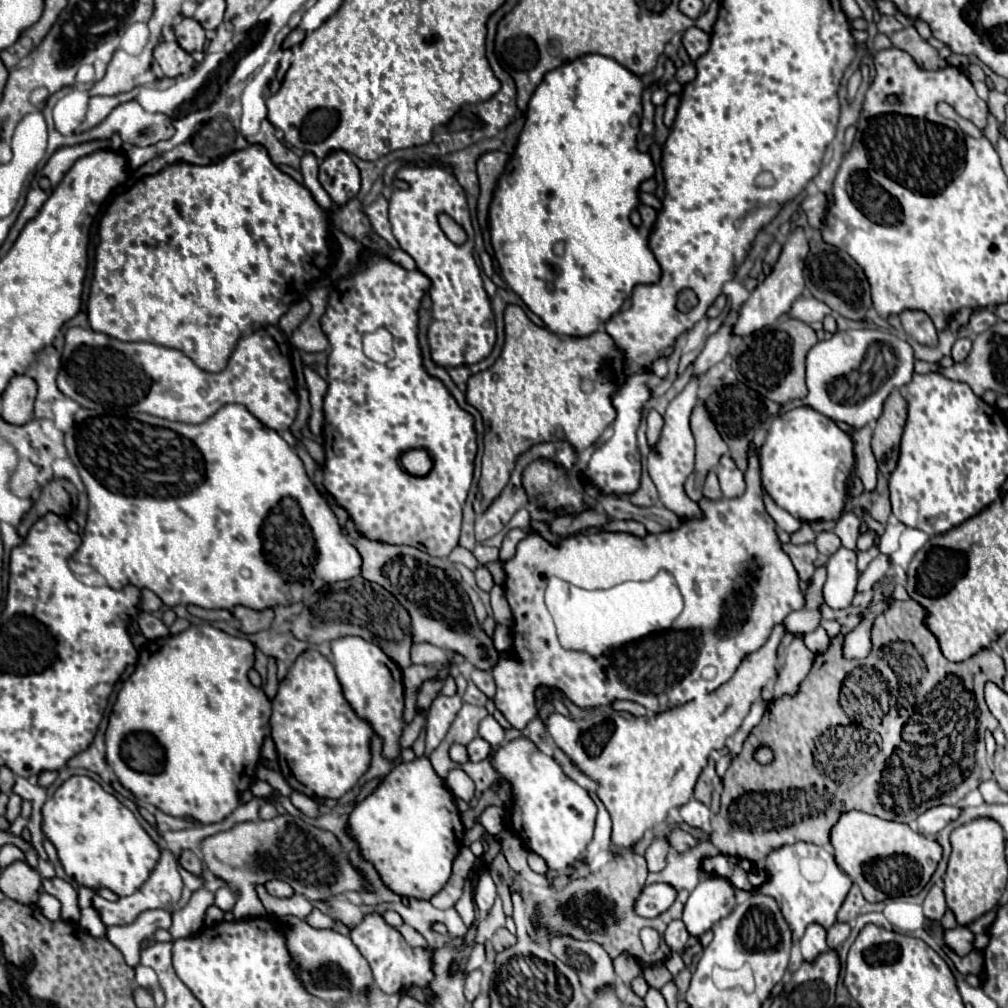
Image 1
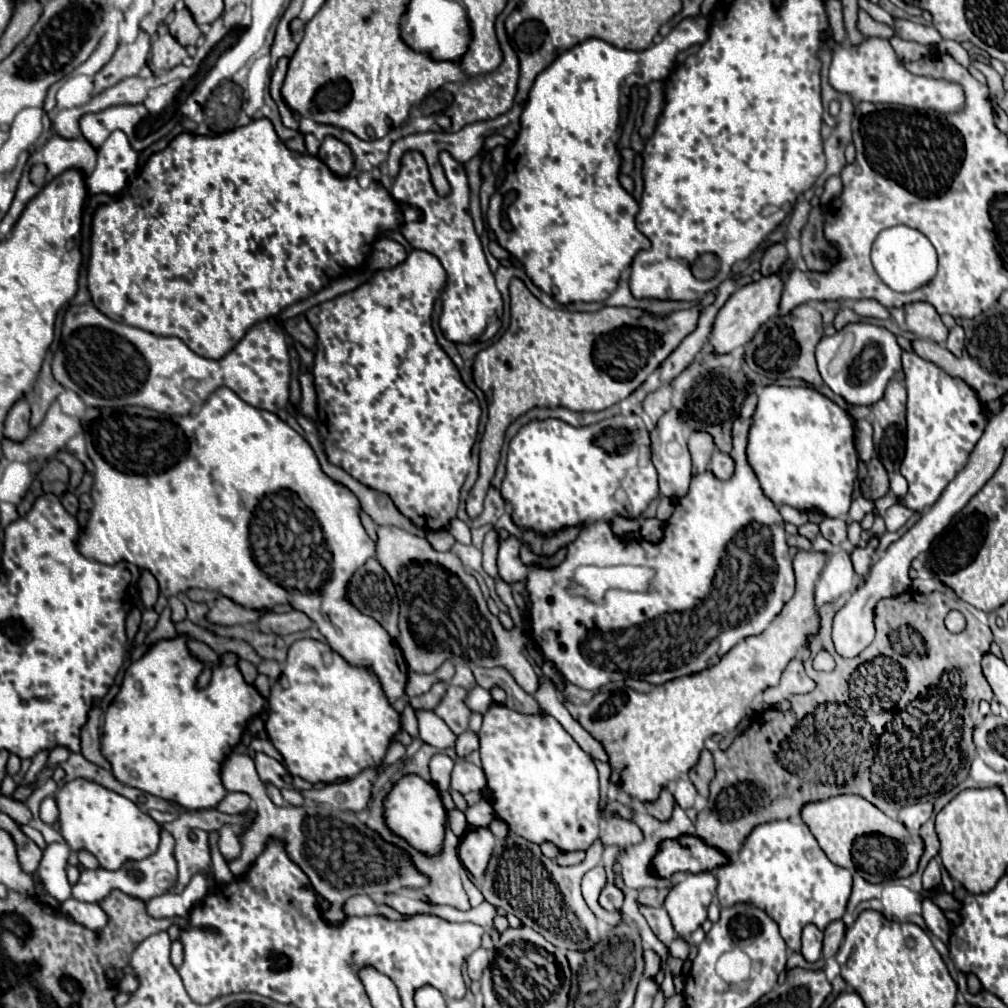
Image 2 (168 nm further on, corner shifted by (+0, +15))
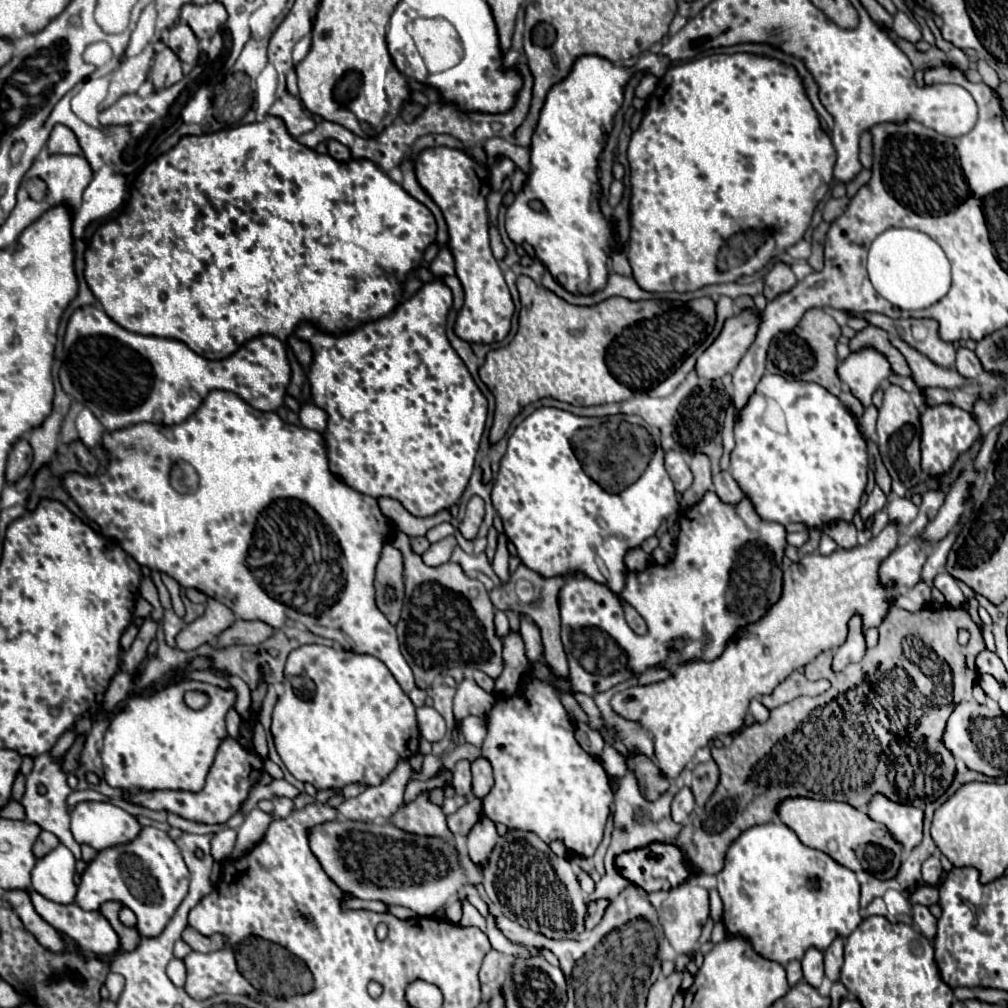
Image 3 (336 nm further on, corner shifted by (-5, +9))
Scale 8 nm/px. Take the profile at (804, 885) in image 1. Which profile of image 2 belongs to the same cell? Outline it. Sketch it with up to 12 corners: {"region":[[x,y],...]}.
{"region":[[802,822],[758,824],[714,868],[722,908],[750,904],[800,952],[844,916],[850,870]]}

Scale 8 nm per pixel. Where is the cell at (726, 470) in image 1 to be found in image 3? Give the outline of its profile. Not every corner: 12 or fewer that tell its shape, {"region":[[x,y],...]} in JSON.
{"region":[[725,470],[713,472],[713,486],[723,502],[743,498],[739,484]]}

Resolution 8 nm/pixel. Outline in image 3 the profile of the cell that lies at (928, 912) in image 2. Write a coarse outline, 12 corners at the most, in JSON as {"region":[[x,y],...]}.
{"region":[[913,904],[913,920],[921,934],[935,938],[937,918],[927,906]]}

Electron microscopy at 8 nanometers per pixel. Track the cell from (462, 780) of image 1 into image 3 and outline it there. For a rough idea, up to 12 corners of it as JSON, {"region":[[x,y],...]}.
{"region":[[485,758],[471,762],[473,796],[485,798],[493,772]]}

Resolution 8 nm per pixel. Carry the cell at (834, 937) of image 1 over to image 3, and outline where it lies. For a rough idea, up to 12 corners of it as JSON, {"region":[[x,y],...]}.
{"region":[[843,938],[825,950],[825,976],[839,980],[843,964]]}

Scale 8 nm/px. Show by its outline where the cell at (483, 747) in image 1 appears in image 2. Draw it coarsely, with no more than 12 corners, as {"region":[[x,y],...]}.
{"region":[[474,732],[458,736],[454,750],[460,758],[478,750]]}

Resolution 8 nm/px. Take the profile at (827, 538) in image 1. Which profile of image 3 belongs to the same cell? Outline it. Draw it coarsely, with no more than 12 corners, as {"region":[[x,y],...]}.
{"region":[[833,522],[823,530],[839,548],[857,546],[853,522]]}

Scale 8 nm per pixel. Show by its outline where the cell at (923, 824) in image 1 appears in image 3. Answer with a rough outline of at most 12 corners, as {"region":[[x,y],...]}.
{"region":[[873,796],[869,818],[905,850],[923,838],[923,810]]}

